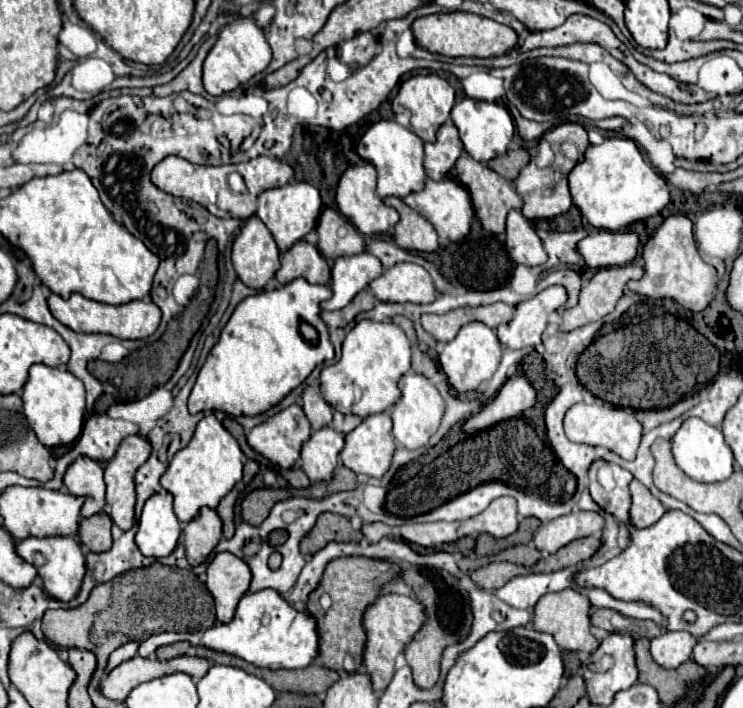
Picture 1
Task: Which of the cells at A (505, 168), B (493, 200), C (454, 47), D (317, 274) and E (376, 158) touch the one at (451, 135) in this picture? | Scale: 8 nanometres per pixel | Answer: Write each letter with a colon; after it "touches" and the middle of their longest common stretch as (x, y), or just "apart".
A: apart
B: touches (456, 161)
C: apart
D: apart
E: touches (423, 162)

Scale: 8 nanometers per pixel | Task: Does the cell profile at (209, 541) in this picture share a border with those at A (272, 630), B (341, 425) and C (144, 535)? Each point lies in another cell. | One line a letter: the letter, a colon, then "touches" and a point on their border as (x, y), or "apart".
A: apart
B: apart
C: touches (181, 533)

